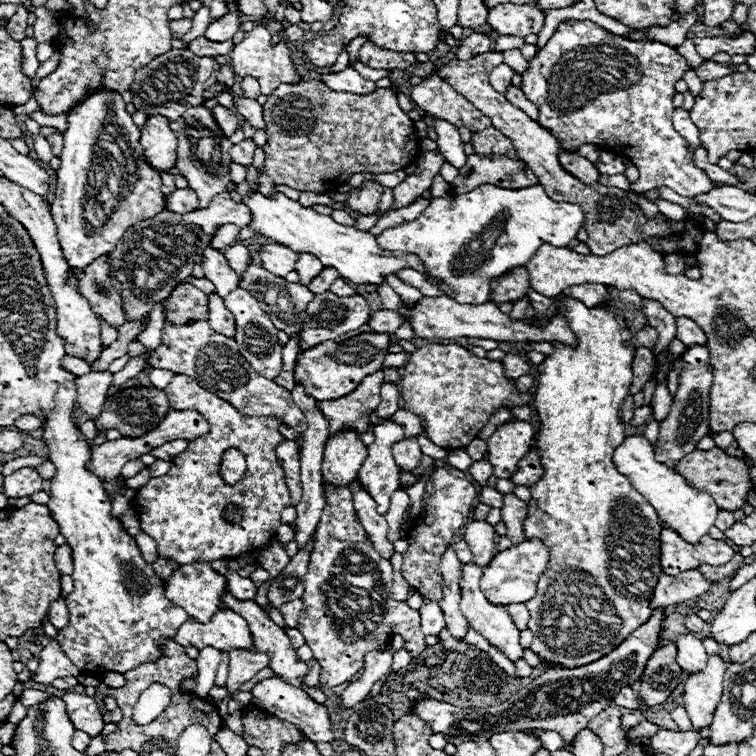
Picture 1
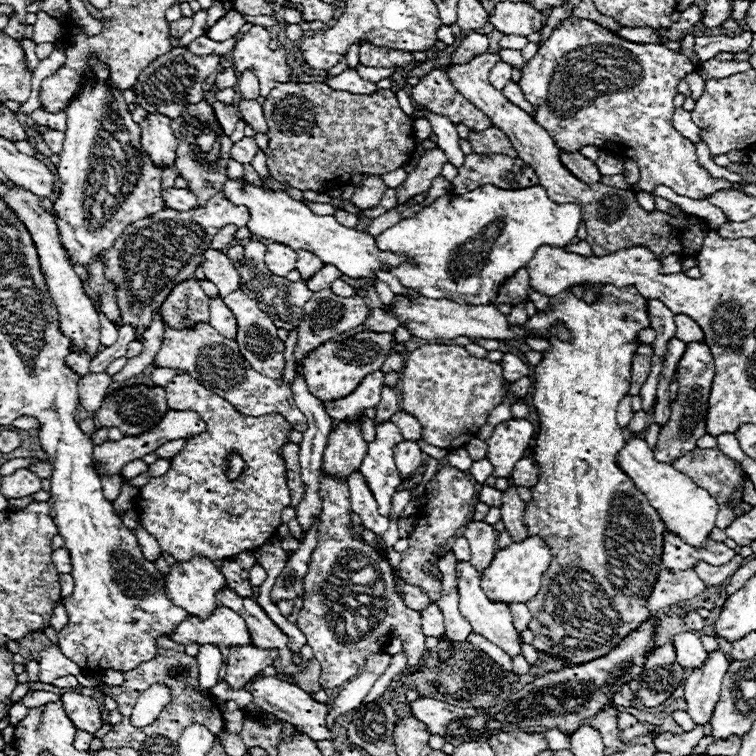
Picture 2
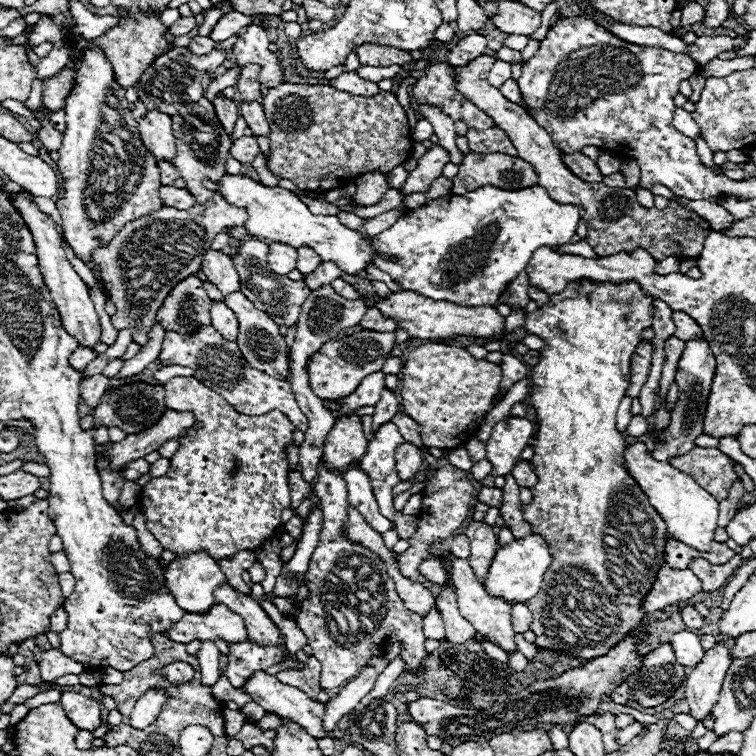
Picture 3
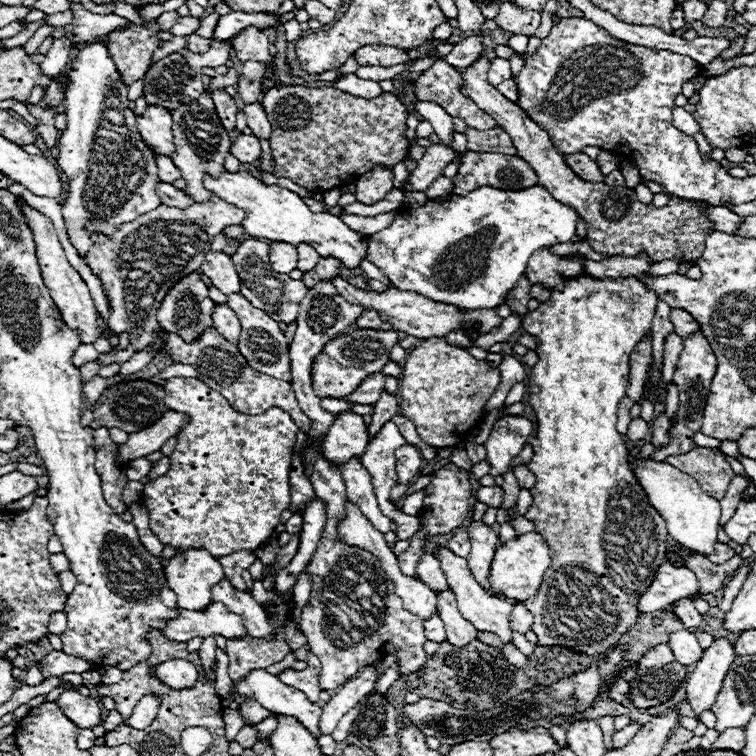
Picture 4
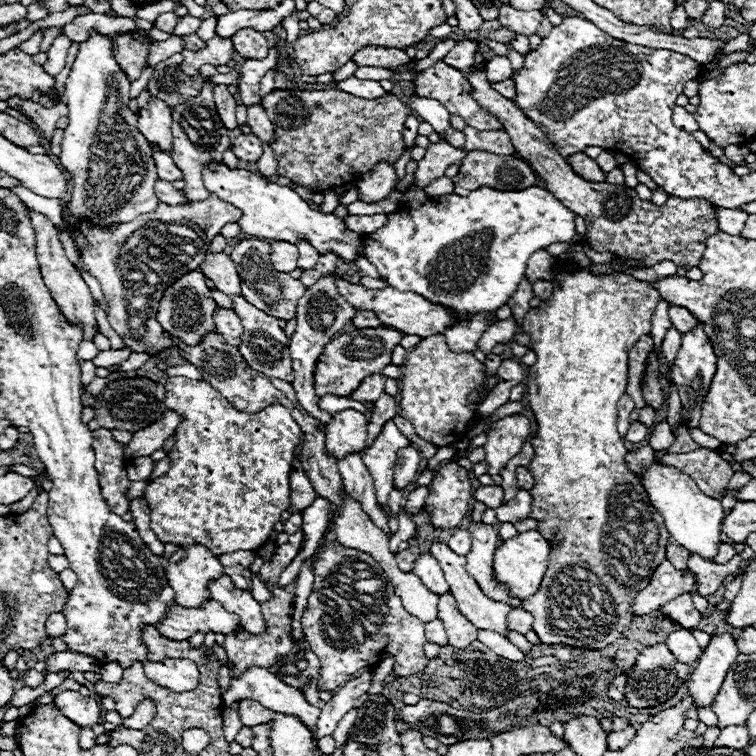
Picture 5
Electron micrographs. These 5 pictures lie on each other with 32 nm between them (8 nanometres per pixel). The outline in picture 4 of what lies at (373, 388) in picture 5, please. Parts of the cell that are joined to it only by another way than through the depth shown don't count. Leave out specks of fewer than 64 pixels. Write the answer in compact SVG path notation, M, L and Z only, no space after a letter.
M378 372L378 374L370 374L362 380L362 384L346 396L348 402L358 402L358 404L376 404L380 394L384 392L384 374Z

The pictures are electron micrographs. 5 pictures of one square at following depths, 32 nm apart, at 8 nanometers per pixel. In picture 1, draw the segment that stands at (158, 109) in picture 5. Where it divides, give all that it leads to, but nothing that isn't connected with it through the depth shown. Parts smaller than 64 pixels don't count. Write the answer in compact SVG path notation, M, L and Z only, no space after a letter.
M150 116L142 126L140 144L152 168L168 172L176 164L176 136L162 116Z

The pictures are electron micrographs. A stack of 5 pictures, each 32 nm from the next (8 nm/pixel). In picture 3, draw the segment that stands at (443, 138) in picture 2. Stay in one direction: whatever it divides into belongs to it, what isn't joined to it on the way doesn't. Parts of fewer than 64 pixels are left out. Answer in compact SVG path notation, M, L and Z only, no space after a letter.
M418 104L416 110L424 120L428 120L432 124L434 134L438 136L438 144L450 152L450 160L456 166L460 166L464 154L456 148L456 130L454 130L452 118L442 114L442 110L438 110L436 106L430 106L430 104Z

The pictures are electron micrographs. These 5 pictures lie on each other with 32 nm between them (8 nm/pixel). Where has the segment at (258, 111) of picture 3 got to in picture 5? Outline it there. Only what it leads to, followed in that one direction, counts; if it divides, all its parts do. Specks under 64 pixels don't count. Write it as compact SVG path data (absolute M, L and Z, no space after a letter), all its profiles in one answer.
M262 106L248 108L248 126L252 128L252 134L258 134L258 138L262 138L262 142L274 142L274 126Z

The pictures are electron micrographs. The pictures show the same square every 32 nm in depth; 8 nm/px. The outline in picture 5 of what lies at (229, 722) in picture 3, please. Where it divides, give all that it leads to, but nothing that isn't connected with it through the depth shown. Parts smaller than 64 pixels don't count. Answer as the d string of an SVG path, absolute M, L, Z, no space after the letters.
M224 708L222 710L222 720L224 720L224 738L228 742L234 742L234 736L238 734L238 730L242 728L242 722L240 722L240 716L236 710L232 708Z

